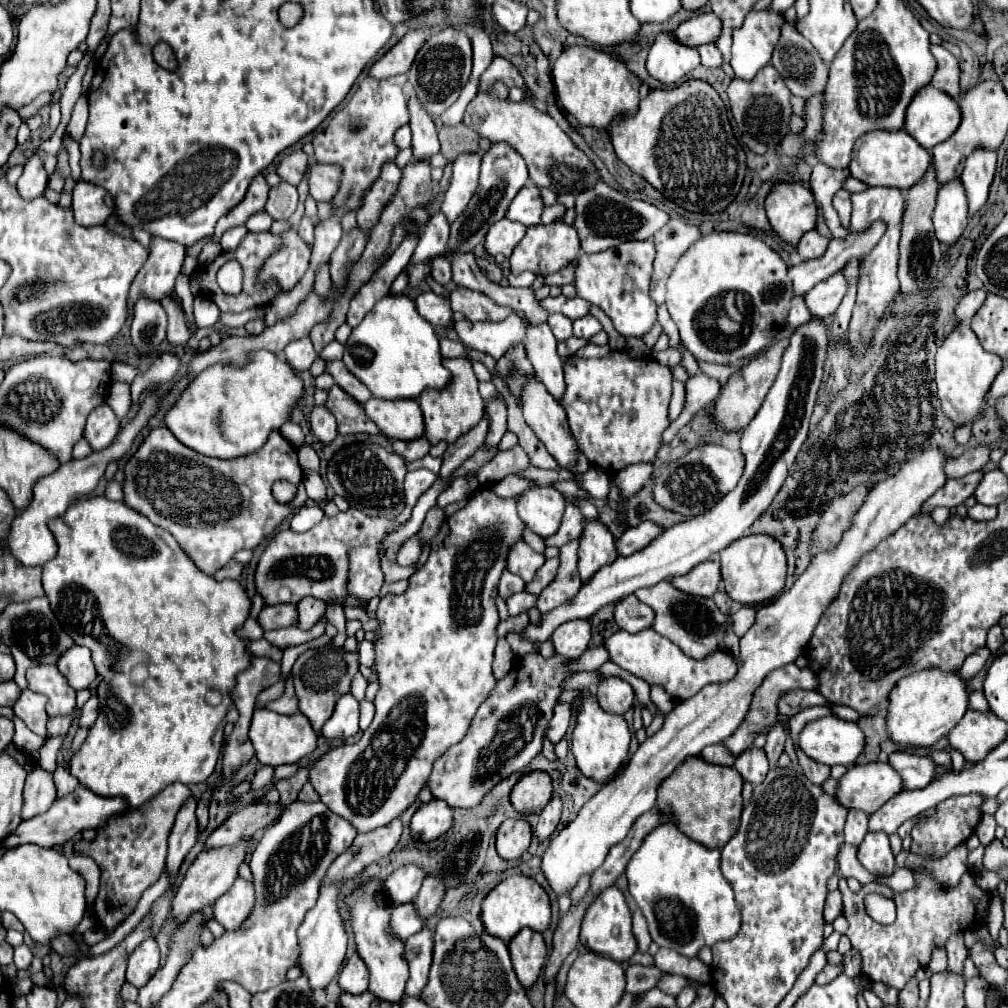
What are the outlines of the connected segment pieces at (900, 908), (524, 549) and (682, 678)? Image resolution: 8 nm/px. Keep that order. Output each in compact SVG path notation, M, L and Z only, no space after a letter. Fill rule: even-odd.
M969 872L961 878L961 884L957 888L941 888L941 884L931 880L927 874L915 874L915 878L919 888L905 892L887 890L887 886L883 884L865 884L859 892L851 892L847 880L839 882L839 892L843 894L843 914L849 920L847 936L853 948L863 954L863 974L873 982L885 982L897 990L901 990L919 968L925 968L929 964L933 944L945 946L951 934L969 928L971 922L983 920L989 910L987 892L983 892L973 882L973 874ZM869 892L883 894L895 902L897 918L891 926L877 924L867 916L863 898Z
M523 540L515 542L507 554L507 570L511 570L513 574L519 574L525 582L533 578L535 570L539 570L543 562L545 562L543 554L531 550L531 546L527 546Z
M651 628L641 630L637 634L619 630L605 642L605 648L611 654L611 662L615 662L619 668L643 678L649 684L663 686L677 702L681 702L683 698L691 698L687 694L697 694L707 684L727 682L738 672L737 664L727 650L715 650L713 654L705 656L703 660L693 660L693 658L685 656L679 646L675 646L671 640L663 638L661 634L655 634L655 630L651 630Z

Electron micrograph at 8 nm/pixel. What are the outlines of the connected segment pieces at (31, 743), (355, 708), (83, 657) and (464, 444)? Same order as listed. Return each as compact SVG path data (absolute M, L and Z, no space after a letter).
M13 718L13 722L15 722L15 738L13 738L13 742L17 746L29 746L29 750L33 750L39 744L43 744L43 738L39 740L37 734L31 734L31 730L27 730L27 726L19 718Z
M343 694L335 706L333 716L323 726L321 734L333 740L345 740L359 730L359 700L355 696Z
M73 646L71 650L67 650L63 658L59 658L57 666L59 666L59 672L71 682L75 690L89 688L97 676L91 660L91 650L83 646Z
M483 418L483 422L479 422L479 426L475 426L475 430L471 430L471 434L465 434L463 438L459 438L451 446L447 446L447 450L443 454L443 466L439 470L439 476L443 480L453 478L453 472L459 470L461 464L465 460L469 460L481 448L481 444L487 436L487 428L489 428L489 422L487 422L487 418Z

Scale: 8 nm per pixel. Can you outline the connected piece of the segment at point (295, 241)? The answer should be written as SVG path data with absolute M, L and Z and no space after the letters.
M297 230L283 232L279 250L265 260L265 264L259 272L259 282L275 280L279 284L281 292L291 290L305 274L305 270L309 266L309 254L311 254L309 246L297 234Z

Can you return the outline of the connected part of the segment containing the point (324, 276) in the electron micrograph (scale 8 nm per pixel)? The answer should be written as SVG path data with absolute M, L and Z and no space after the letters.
M321 264L317 270L317 278L315 278L315 294L321 296L323 300L329 298L331 292L331 278L329 278L329 266Z

